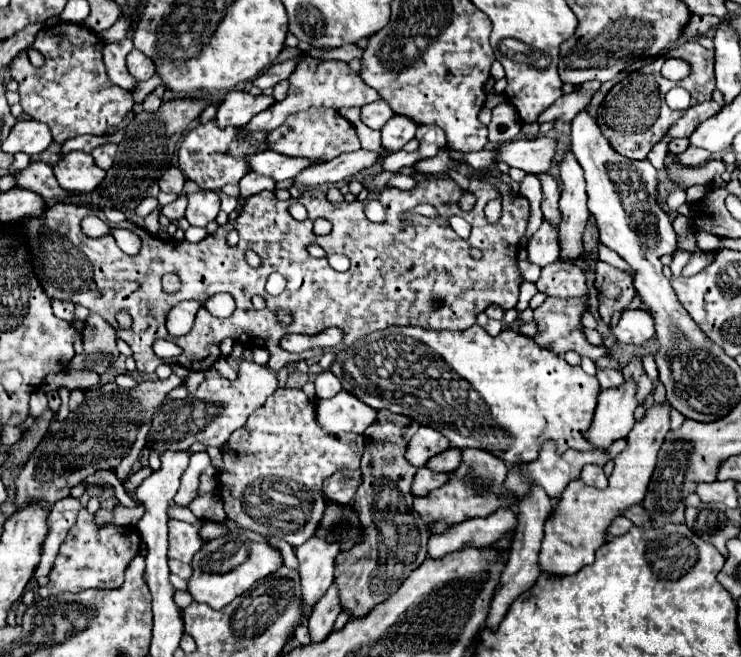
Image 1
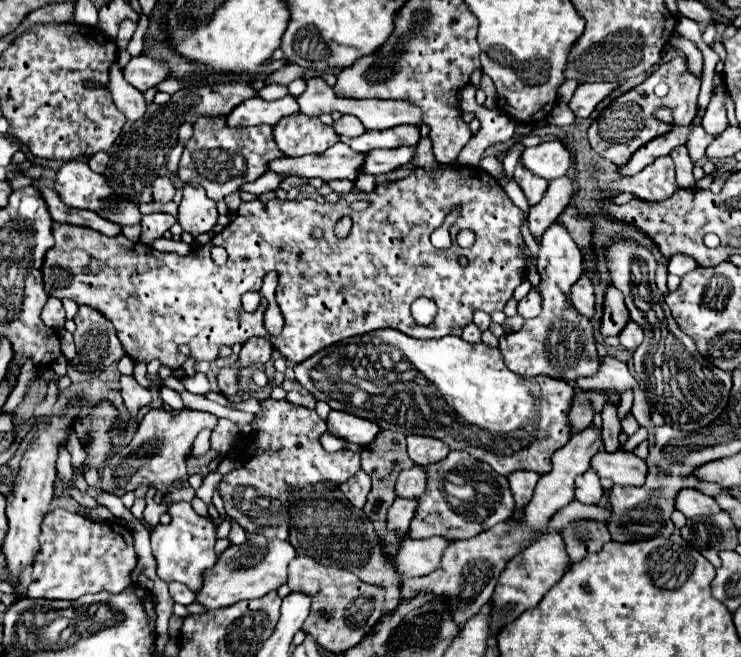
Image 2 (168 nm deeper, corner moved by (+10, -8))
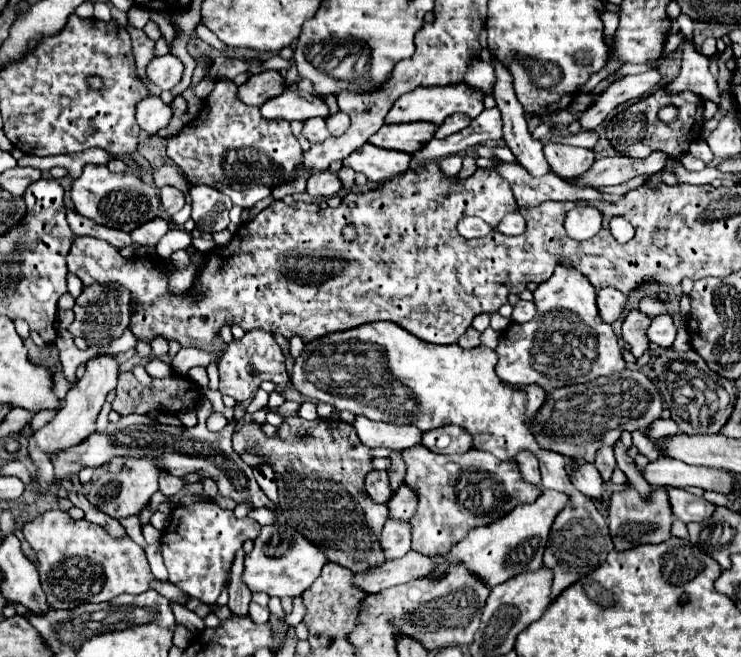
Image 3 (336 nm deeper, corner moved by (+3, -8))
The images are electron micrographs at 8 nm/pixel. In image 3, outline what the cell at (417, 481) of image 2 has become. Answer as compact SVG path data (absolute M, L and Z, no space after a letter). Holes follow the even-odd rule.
M401 484L399 490L387 502L387 506L389 506L391 518L409 520L417 510L417 492L411 490L407 484Z

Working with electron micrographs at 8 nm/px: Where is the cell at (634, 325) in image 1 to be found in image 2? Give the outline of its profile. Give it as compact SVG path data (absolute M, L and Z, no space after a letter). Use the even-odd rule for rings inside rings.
M628 322L628 326L620 332L618 338L620 338L620 344L622 344L626 350L634 352L634 350L640 346L642 338L644 338L644 334L642 334L642 326L638 326L636 322Z

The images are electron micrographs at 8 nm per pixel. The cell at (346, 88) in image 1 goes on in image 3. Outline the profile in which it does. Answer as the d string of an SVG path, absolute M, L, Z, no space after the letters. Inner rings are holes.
M461 84L461 86L431 86L431 88L417 88L409 94L403 94L393 108L389 110L389 114L385 116L385 124L397 124L397 122L431 122L435 126L441 126L443 120L447 116L451 116L453 112L463 112L469 118L477 118L483 110L483 92L479 88L471 88L469 84Z

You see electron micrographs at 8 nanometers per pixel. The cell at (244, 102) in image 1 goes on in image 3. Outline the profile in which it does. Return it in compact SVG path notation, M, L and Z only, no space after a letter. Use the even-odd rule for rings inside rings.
M299 88L285 90L277 98L265 102L259 110L261 116L267 120L287 120L287 122L305 120L313 116L321 116L321 118L329 116L329 108L321 98L307 94Z

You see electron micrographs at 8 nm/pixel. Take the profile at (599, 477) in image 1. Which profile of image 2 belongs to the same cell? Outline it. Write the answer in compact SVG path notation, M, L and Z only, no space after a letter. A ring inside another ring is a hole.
M590 468L582 476L576 478L576 500L582 504L598 504L602 498L602 486L598 474Z

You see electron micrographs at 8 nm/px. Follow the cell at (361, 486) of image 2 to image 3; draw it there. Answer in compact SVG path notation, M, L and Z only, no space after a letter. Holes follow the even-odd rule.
M371 470L365 476L365 494L379 504L385 504L391 498L389 480L387 480L387 474L383 470Z

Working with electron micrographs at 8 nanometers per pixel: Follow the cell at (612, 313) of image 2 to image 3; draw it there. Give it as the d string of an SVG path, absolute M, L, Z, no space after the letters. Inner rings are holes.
M631 310L627 314L627 318L623 320L621 338L631 346L631 354L635 358L639 358L649 346L649 340L645 338L645 326L649 326L649 322L651 322L651 318L641 314L639 310Z

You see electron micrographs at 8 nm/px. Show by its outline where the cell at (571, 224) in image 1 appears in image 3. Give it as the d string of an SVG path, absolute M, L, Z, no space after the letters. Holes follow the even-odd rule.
M559 264L553 276L533 292L537 318L521 326L509 326L495 348L499 356L497 376L517 388L539 384L545 390L569 386L573 382L591 382L599 376L611 376L625 368L613 328L601 322L595 306L595 288L575 268ZM537 356L553 360L555 366L531 366Z

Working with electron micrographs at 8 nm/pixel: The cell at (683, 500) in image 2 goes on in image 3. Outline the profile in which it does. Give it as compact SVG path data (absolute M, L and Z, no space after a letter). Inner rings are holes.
M669 488L669 502L673 514L685 524L701 522L705 518L711 518L711 514L715 512L715 504L707 502L701 496L693 496L683 488Z

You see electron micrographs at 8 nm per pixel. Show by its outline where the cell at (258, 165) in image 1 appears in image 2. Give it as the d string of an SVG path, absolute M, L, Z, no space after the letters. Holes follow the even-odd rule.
M338 142L322 154L274 160L270 162L270 170L304 178L320 176L324 182L330 182L338 178L356 180L362 172L362 164L364 164L362 152L354 152L348 144Z

